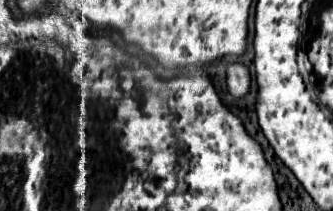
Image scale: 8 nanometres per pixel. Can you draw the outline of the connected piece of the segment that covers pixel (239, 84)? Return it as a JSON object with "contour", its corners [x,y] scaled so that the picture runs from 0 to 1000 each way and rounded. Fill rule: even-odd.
{"contour":[[[688,308],[682,318],[682,403],[688,403],[688,441],[706,469],[730,469],[748,422],[754,422],[754,365],[736,308]]]}

